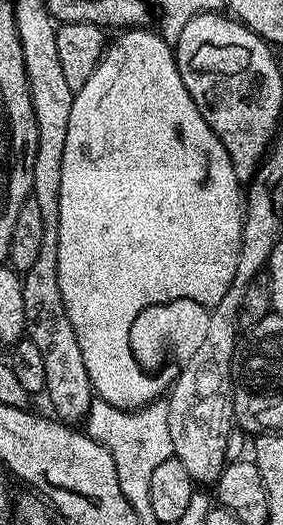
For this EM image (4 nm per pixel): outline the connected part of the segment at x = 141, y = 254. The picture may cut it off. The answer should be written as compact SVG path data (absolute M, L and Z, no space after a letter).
M131 28L118 34L122 36L112 40L102 53L102 61L96 66L92 78L88 78L88 82L84 82L84 86L75 91L64 145L59 198L58 273L64 310L68 310L68 322L72 322L72 330L76 330L80 354L84 354L84 366L88 366L90 386L97 399L117 408L131 410L153 404L173 385L179 374L162 372L158 380L146 380L146 376L138 376L138 368L134 368L134 360L130 360L130 348L126 348L126 328L130 328L130 316L134 316L134 308L152 306L162 300L162 296L193 298L204 306L220 302L220 298L228 294L228 286L232 286L232 278L236 274L244 215L244 188L232 166L232 158L228 158L228 150L224 150L220 138L212 130L212 126L204 122L196 102L192 102L192 94L188 94L188 86L184 86L184 78L180 78L173 47L157 31L150 31L146 28Z

